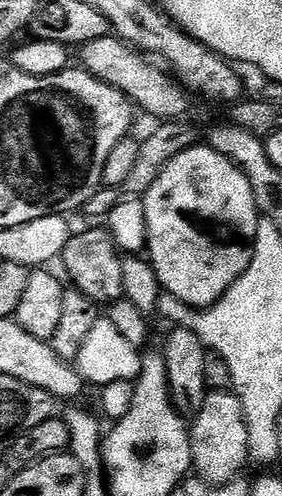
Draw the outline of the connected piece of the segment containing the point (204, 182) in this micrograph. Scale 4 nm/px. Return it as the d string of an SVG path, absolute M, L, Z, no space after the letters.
M210 145L190 147L186 152L172 157L162 168L158 179L144 197L147 219L146 247L148 262L154 268L159 284L174 298L195 309L205 309L217 303L238 278L250 268L251 248L238 239L226 235L226 226L241 211L255 206L254 190L246 174L231 159L221 155Z

